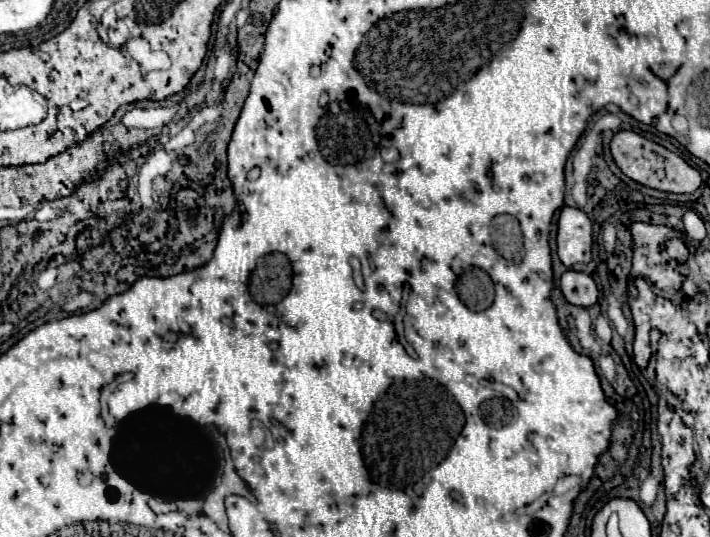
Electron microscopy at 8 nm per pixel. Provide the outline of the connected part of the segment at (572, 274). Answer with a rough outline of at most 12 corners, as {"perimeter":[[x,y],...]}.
{"perimeter":[[568,269],[560,289],[568,303],[590,307],[598,289],[590,275]]}

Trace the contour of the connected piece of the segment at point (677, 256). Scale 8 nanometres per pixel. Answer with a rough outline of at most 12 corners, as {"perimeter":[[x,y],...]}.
{"perimeter":[[680,238],[667,240],[665,248],[669,256],[685,263],[689,251]]}

